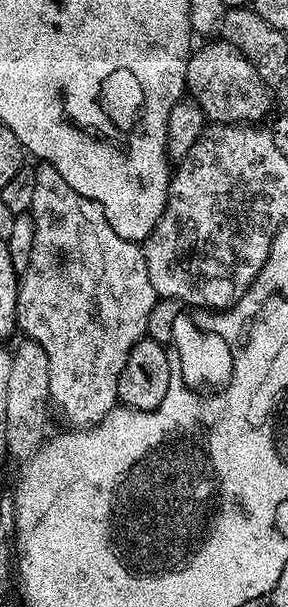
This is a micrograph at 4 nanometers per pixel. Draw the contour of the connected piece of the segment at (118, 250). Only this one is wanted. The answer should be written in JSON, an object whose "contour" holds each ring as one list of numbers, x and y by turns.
{"contour":[[43,164,35,167,36,179,34,180,34,204,30,211,36,227,34,228,34,256,30,260,30,268,22,276,16,292,16,321,21,331,25,330,27,337,40,345,50,360,50,402,53,407,60,409,60,414,69,422,72,428,87,428,97,426,99,422,118,406,118,380,122,376,122,370,126,368,126,362,134,344,148,333,150,324,150,312,154,312,158,295,154,284,150,282,150,272,144,259,144,251,139,245,114,232,106,220,106,212,94,200,74,192,66,180,52,166]]}

